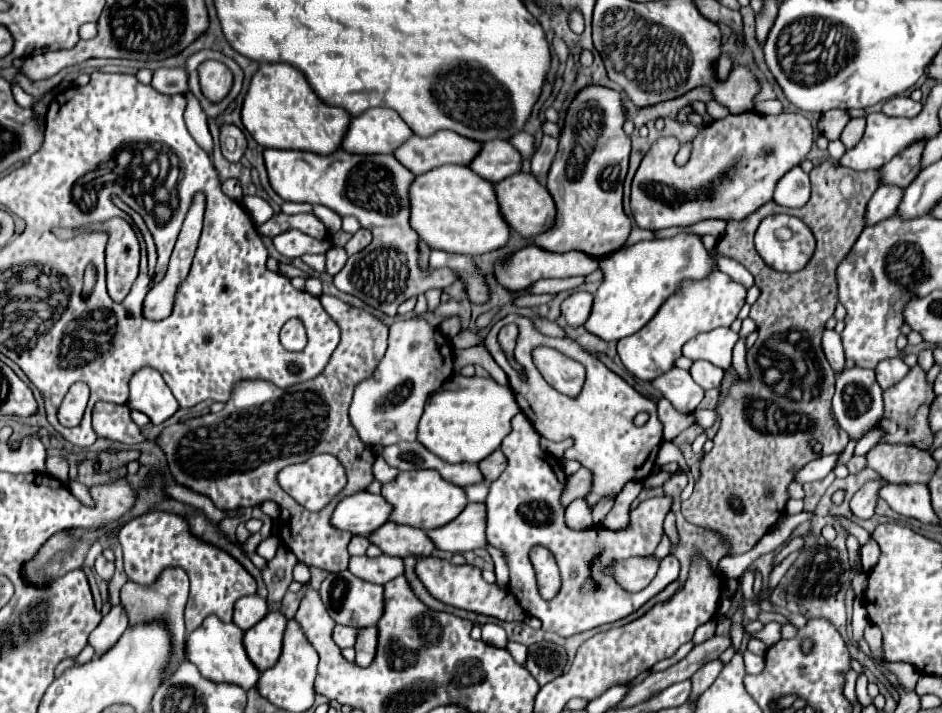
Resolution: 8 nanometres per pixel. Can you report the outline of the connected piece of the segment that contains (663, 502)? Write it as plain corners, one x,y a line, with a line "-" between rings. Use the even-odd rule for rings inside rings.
523,413
513,417
513,431
503,439
501,451
507,457
507,467
497,481
491,483
487,495
487,541
489,545
501,549
509,561
511,581
509,593
515,595
519,605
527,615
543,621
543,631
553,631
561,637
571,637
587,629
619,621
639,607
643,607
651,597
663,591
669,583
679,577
679,561
675,557
665,557
655,579
639,593
623,591
613,577
605,571
611,561
627,559
633,555
649,555
657,549
663,537
665,513
671,511
671,497
653,497
639,503
637,509
630,511
630,523
623,531
609,531
603,527
573,531
565,525
563,507
559,503
561,491
565,487
565,473
557,459
541,449
539,433
523,417
-
533,545
547,547
561,569
563,587
559,597
545,601
539,595
535,571
529,561
529,549
-
571,573
577,573
573,579

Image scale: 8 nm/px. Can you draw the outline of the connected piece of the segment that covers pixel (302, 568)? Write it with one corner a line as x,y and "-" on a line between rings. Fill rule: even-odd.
299,561
299,563
295,565
295,569
293,569
293,579
299,581
299,583
303,583
303,585
309,585
309,581
311,581
311,573
309,573
307,563

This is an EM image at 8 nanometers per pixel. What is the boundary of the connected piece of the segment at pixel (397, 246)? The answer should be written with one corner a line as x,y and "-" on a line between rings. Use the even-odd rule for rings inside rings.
265,149
263,157
271,187
281,199
325,205
341,217
353,215
361,227
373,233
373,243
333,277
339,291
355,295
367,305
395,317
397,307
405,299
417,297
431,287
445,289
459,281
455,269
419,267
419,239
409,225
407,195
415,175
393,155
353,155
337,149
329,157
319,157
317,153
299,153
293,149

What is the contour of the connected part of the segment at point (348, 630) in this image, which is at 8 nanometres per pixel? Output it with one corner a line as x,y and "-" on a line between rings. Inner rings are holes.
335,625
333,629
333,641
345,649
345,647
353,647
357,637
357,629
355,627
345,627
345,625

